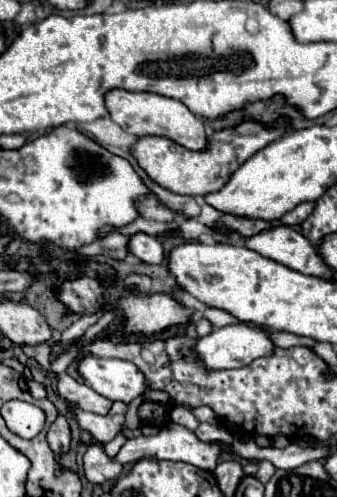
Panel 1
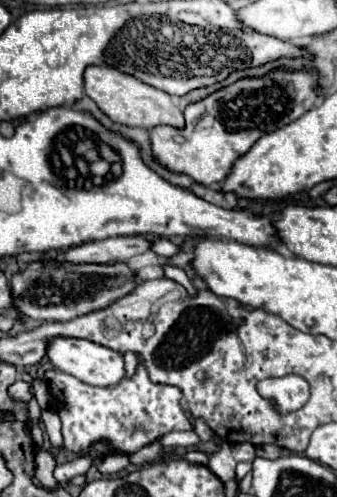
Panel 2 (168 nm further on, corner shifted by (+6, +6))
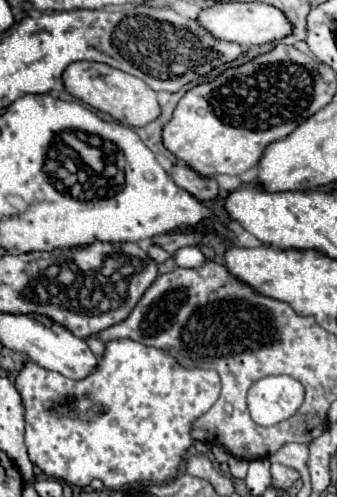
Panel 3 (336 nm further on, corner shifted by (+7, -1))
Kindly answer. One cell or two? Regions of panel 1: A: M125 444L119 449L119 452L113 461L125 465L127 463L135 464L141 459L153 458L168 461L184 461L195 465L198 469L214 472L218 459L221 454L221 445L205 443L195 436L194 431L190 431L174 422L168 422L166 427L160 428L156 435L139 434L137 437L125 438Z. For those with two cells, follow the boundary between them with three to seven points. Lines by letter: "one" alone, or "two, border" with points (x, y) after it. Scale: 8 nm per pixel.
A: one

